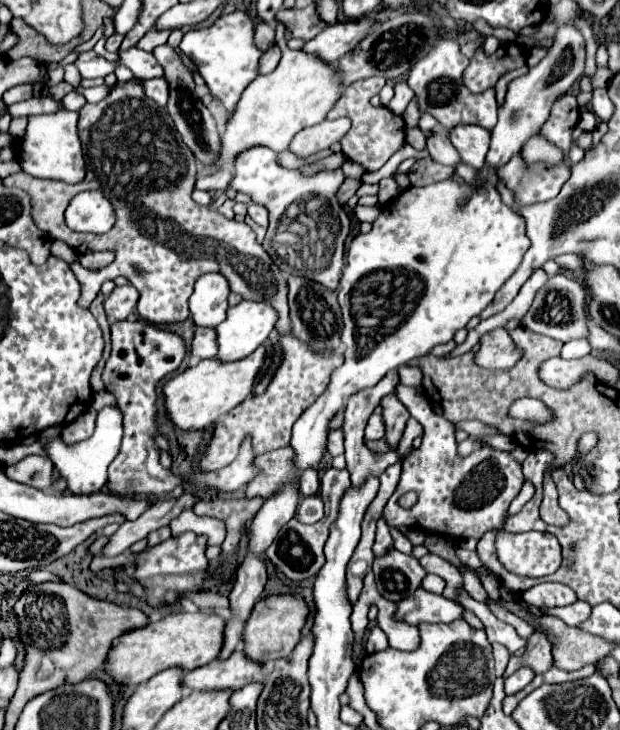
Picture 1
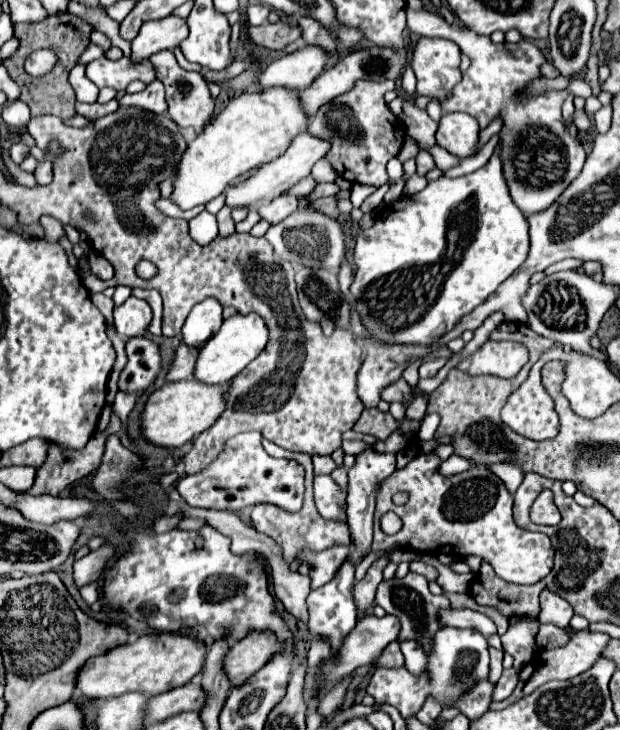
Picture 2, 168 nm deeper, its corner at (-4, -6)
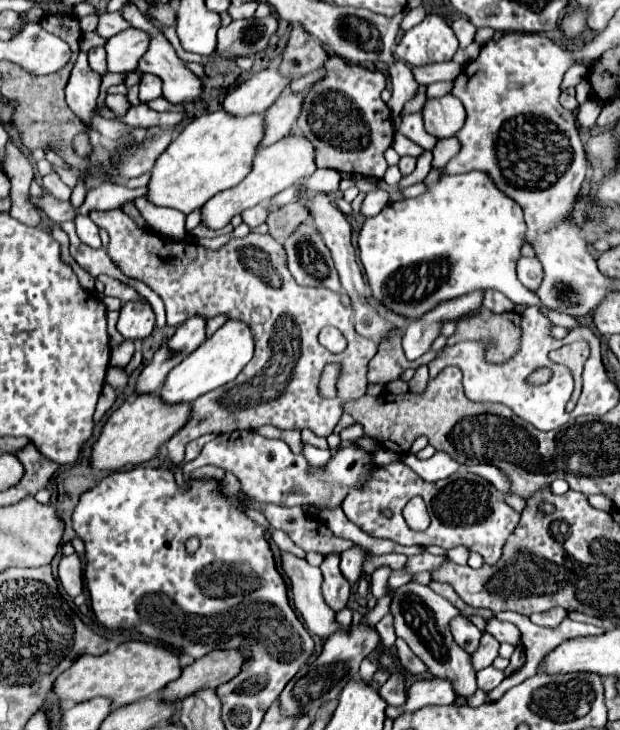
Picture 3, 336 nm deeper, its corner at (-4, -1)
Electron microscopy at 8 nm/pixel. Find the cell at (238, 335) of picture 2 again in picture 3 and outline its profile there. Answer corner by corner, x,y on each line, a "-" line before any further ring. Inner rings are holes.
226,321
212,337
208,337
196,351
192,351
180,365
176,365
160,391
166,403
192,403
200,395
232,381
254,355
254,333
244,321

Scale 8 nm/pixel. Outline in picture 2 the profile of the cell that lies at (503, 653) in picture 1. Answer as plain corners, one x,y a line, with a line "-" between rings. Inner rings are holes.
492,646
488,650
490,650
490,674
488,674
488,680
492,684
496,684
500,674
502,674
502,652
492,648

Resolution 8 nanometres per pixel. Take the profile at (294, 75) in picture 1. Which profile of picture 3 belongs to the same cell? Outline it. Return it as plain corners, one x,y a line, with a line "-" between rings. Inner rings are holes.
220,109
194,119
156,159
148,185
148,199
158,207
172,207
186,215
200,209
216,193
234,187
252,171
252,159
262,139
264,113
238,117

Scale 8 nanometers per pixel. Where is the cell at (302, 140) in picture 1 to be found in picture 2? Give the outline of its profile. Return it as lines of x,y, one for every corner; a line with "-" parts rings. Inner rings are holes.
308,132
292,138
292,144
286,148
286,152
282,156
278,156
276,160
264,164
262,168
258,168
250,178
246,178
244,182
232,184
226,190
226,206
230,208
250,208
258,202
270,202
274,198
278,198
280,194
288,192
292,186
296,186
302,178
310,176
312,166
326,156
326,152
330,150
330,144
326,140
320,140
316,136
310,136

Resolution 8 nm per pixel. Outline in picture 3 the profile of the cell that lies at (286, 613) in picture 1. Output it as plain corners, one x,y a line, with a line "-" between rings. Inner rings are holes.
238,649
228,651
212,651
200,659
196,659
192,665
182,669
182,675
172,681
168,687
164,687
164,695
168,699
184,699
190,693
196,693
200,689
216,689
222,683
228,683
234,679
244,665
244,655

